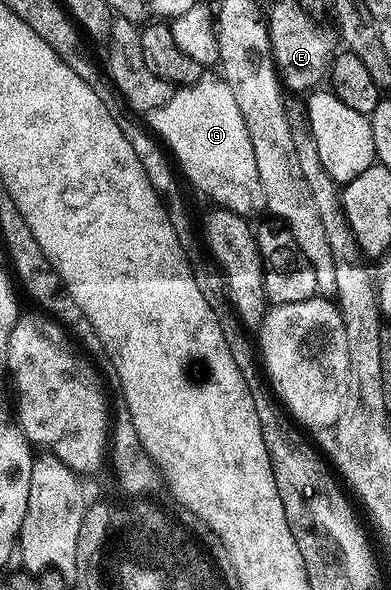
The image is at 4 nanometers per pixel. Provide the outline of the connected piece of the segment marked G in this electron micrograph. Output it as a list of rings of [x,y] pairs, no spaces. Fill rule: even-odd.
[[[203,73],[199,81],[178,86],[171,101],[148,112],[147,119],[152,134],[160,137],[171,152],[180,174],[185,174],[203,194],[210,195],[218,208],[249,217],[252,211],[265,207],[259,165],[255,165],[255,149],[243,113],[239,113],[231,85],[220,74]]]

